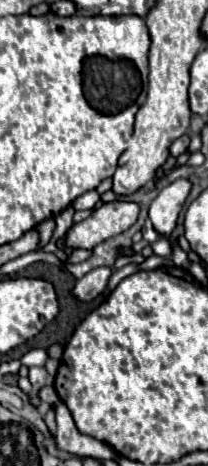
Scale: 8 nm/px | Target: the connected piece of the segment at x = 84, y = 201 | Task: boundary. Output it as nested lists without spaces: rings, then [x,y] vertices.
[[[87,191],[85,195],[81,195],[73,201],[73,209],[93,209],[97,201],[99,201],[99,193],[97,191]]]

